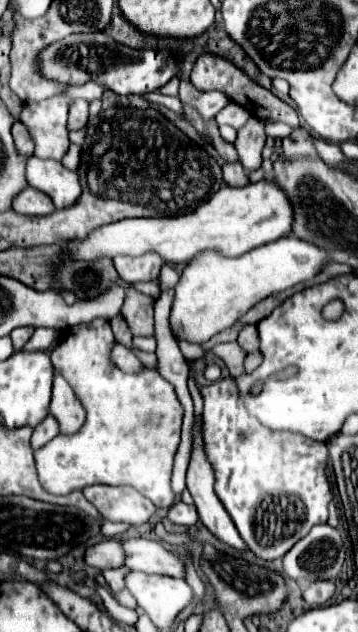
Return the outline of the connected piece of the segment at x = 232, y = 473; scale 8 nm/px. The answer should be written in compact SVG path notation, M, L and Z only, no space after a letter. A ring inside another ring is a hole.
M223 378L199 390L205 402L205 452L215 468L219 500L255 556L263 560L285 556L315 524L327 522L327 504L333 498L325 474L329 460L327 444L295 432L275 432L261 426L247 412L235 378Z

